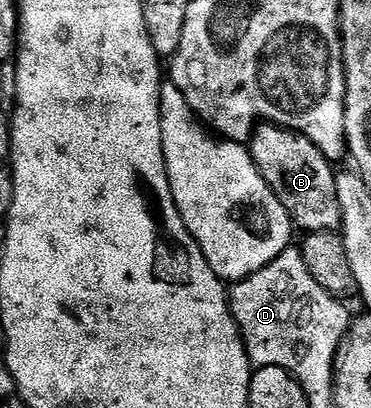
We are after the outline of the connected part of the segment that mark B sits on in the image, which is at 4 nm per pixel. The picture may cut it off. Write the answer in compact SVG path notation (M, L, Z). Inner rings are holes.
M263 122L252 132L250 140L252 160L256 162L257 169L262 173L266 185L280 198L282 205L288 211L293 224L300 227L304 233L318 231L336 231L342 221L342 209L338 205L336 192L337 172L332 171L333 164L320 150L310 142L305 135L280 127L276 123Z

